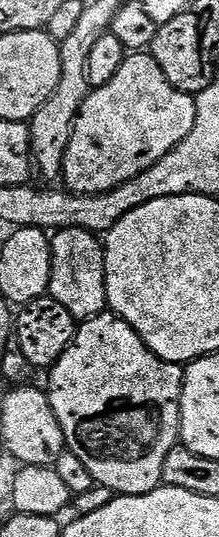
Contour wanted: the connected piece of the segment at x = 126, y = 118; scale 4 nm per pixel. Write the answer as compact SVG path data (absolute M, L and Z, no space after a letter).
M149 53L126 54L123 65L119 65L119 73L107 81L107 85L94 87L89 92L87 101L79 109L76 121L73 122L71 141L65 154L63 172L64 186L74 195L102 195L114 191L119 185L139 177L151 165L155 165L171 149L175 149L195 129L197 116L197 100L185 91L175 89L171 81L159 69L159 65Z

